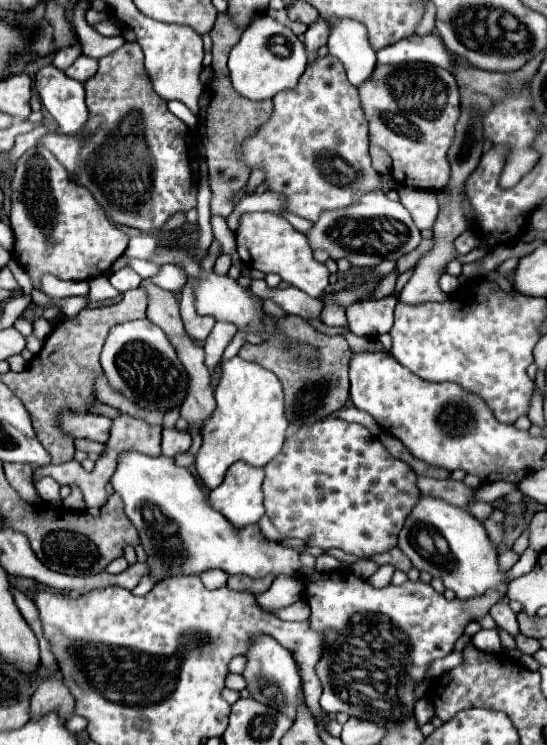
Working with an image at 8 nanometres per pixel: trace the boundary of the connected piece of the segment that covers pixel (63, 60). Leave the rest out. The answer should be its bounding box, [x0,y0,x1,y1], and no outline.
[54,45,82,69]

